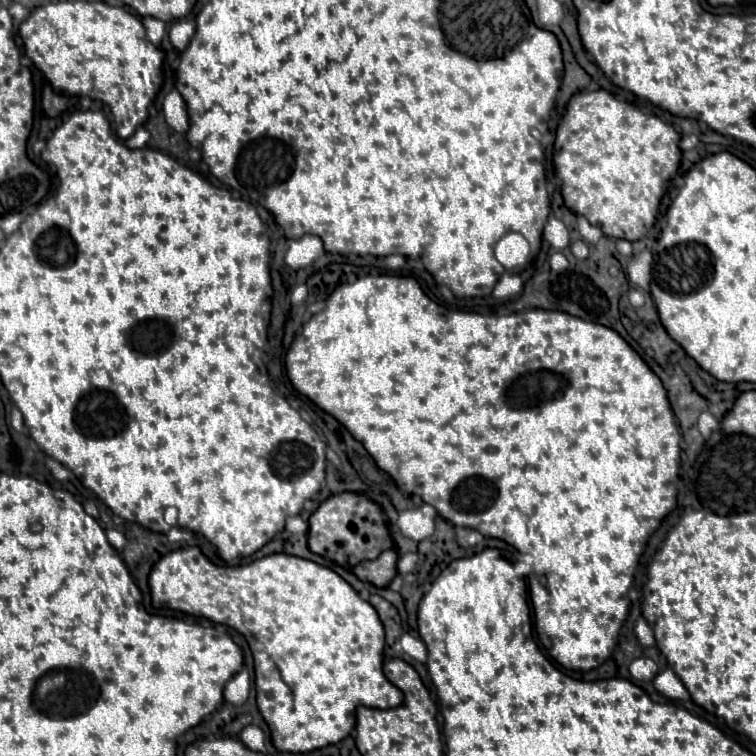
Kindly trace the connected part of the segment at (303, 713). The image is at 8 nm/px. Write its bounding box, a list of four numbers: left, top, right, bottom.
[148,546,402,754]

